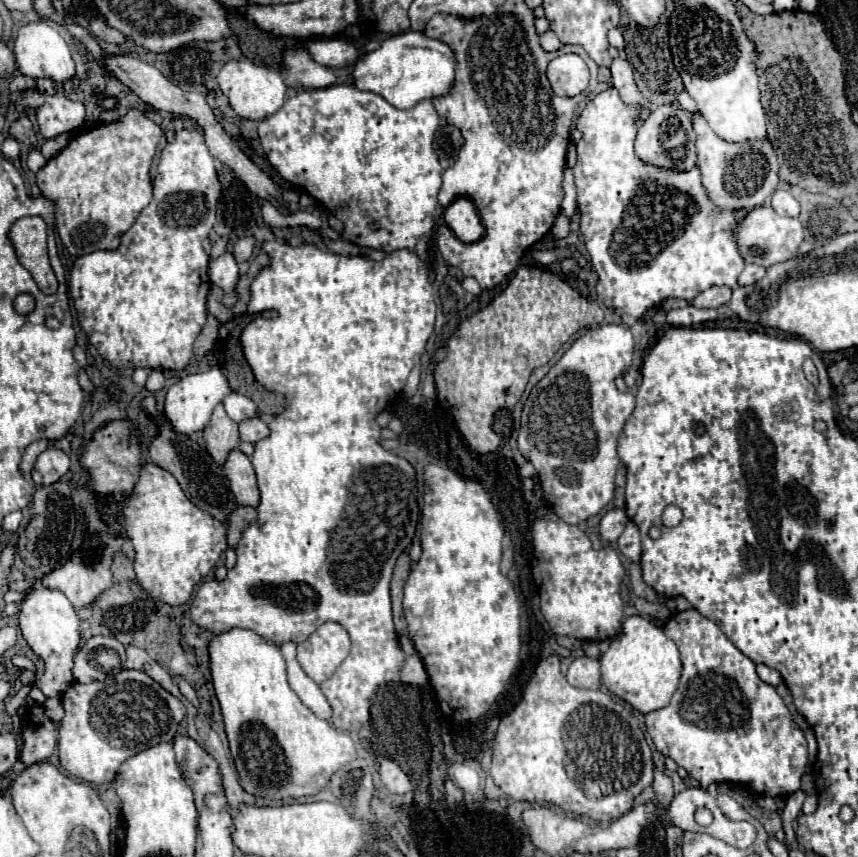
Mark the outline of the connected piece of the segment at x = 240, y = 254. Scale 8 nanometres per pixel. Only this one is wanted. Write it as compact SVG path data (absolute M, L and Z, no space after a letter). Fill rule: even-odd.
M252 236L239 239L233 247L233 255L238 263L250 259L253 254L256 240Z

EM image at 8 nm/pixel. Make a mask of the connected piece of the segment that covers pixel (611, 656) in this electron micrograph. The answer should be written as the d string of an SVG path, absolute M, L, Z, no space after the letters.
M630 616L622 622L622 634L602 654L600 672L602 682L612 694L626 700L634 710L648 714L668 706L682 676L682 658L676 644L664 636L662 628L640 616Z

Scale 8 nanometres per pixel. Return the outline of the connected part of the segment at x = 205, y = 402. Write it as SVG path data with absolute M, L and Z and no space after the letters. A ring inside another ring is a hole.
M212 366L212 370L208 372L196 372L196 374L190 374L186 378L182 378L180 382L172 384L168 388L168 394L166 394L166 418L172 422L172 428L180 434L194 434L194 432L202 432L206 426L208 426L208 420L210 420L210 414L214 410L216 404L222 402L222 398L230 392L230 386L228 386L228 380L226 376L220 372L218 366Z

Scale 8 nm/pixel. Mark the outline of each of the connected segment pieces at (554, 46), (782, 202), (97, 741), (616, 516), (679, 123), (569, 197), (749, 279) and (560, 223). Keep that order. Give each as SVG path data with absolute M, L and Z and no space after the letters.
M552 30L540 34L540 44L542 44L542 48L544 48L546 52L556 52L556 50L562 46L560 40L558 40L558 36L556 36Z
M778 188L772 194L772 208L780 216L798 216L800 214L800 204L796 202L796 198L786 188Z
M122 670L116 676L108 676L108 680L102 680L102 682L90 682L90 684L74 682L64 692L62 704L66 714L58 726L60 764L70 776L76 776L92 784L112 782L118 772L118 766L126 758L150 746L156 746L160 742L172 742L178 732L178 724L186 716L184 704L178 698L174 698L170 692L166 692L158 682L154 682L146 672L140 672L140 670Z
M612 508L600 520L600 536L606 542L616 542L628 524L628 516L620 508Z
M664 104L664 106L658 106L656 110L652 110L650 116L644 120L644 124L638 128L634 148L636 148L636 154L640 156L640 160L644 160L648 164L684 170L684 168L692 168L692 164L696 164L694 140L696 140L696 136L692 130L692 114L688 114L686 110L682 110L678 106Z
M566 168L566 172L564 172L564 192L566 192L566 196L564 196L560 208L568 218L572 218L576 212L576 186L574 186L572 168Z
M746 264L746 268L744 268L742 274L738 276L738 284L740 284L740 286L754 284L754 282L758 282L764 274L766 274L766 268L764 268L764 266L758 266L758 264Z
M560 214L560 216L556 218L556 224L551 228L551 233L555 238L564 239L564 236L568 234L568 224L570 224L568 218L566 218L564 214Z

